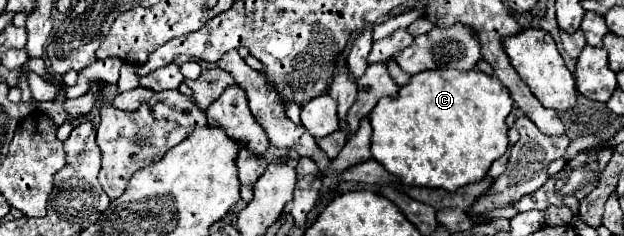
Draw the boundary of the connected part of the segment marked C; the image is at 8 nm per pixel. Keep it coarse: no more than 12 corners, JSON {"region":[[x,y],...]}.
{"region":[[482,71],[412,75],[370,113],[372,157],[456,191],[508,149]]}

